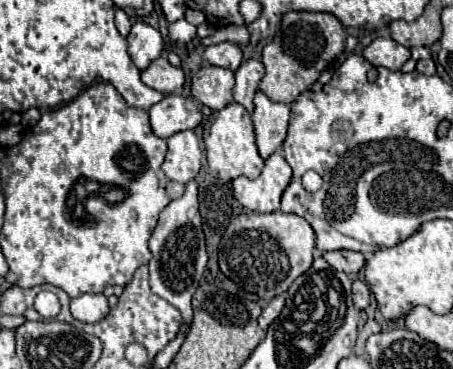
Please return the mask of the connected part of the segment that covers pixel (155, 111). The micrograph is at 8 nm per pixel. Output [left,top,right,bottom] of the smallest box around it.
[147,94,203,138]

